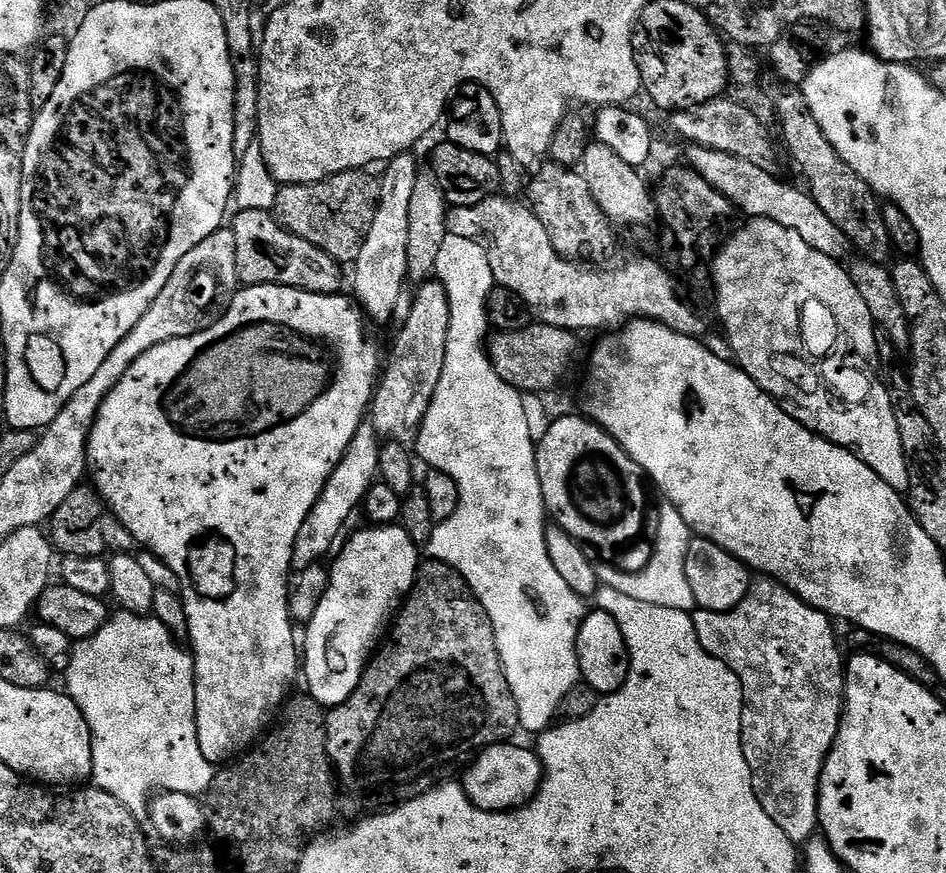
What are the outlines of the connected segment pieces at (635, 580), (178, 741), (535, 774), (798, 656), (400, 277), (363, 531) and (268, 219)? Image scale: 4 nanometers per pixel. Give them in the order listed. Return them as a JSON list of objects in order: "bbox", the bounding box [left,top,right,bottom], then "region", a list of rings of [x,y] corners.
[{"bbox":[596,503,696,613],"region":[[[661,503],[660,521],[656,524],[656,549],[648,560],[648,565],[641,572],[623,572],[612,564],[600,564],[596,569],[598,578],[604,588],[618,590],[618,594],[626,594],[626,598],[634,598],[637,602],[651,602],[653,606],[666,606],[666,610],[682,610],[691,613],[696,608],[694,594],[690,594],[690,582],[686,582],[686,550],[694,538],[692,529],[686,526],[682,514],[670,503]]]},{"bbox":[66,610,214,813],"region":[[[116,610],[109,615],[108,621],[102,626],[102,630],[98,630],[90,638],[75,641],[72,649],[70,666],[66,673],[68,678],[67,695],[72,697],[72,701],[76,703],[78,710],[82,710],[82,714],[90,726],[90,734],[92,735],[91,783],[97,788],[106,790],[106,794],[114,794],[114,798],[118,798],[118,802],[122,802],[122,806],[126,806],[126,810],[131,812],[139,813],[141,811],[140,808],[147,809],[150,804],[150,797],[153,794],[177,792],[178,794],[200,798],[207,793],[209,786],[212,784],[214,766],[208,761],[206,754],[202,754],[202,746],[198,746],[198,726],[196,725],[196,662],[192,659],[191,651],[185,645],[183,648],[180,644],[183,643],[177,637],[172,636],[170,630],[166,630],[166,626],[162,626],[162,622],[158,622],[156,616],[151,614],[136,616],[132,612]]]},{"bbox":[462,742,544,812],"region":[[[505,742],[502,744],[491,744],[490,747],[483,749],[475,757],[476,761],[464,772],[462,787],[468,799],[476,808],[481,808],[487,812],[510,812],[517,808],[523,808],[536,797],[536,791],[540,788],[540,783],[544,777],[544,767],[539,756],[531,747],[523,748],[517,742]]]},{"bbox":[691,578,846,846],"region":[[[767,578],[753,579],[751,586],[748,587],[746,598],[742,598],[742,602],[738,602],[738,606],[734,606],[728,612],[711,612],[705,608],[696,608],[691,613],[691,618],[694,622],[694,630],[698,634],[698,642],[702,642],[702,650],[706,650],[714,658],[726,662],[726,666],[730,666],[730,670],[734,670],[734,674],[738,674],[738,678],[742,682],[742,690],[744,691],[742,754],[746,754],[746,762],[750,766],[752,785],[756,791],[758,802],[762,806],[762,810],[766,810],[766,814],[770,814],[770,818],[774,818],[774,822],[778,822],[782,834],[786,834],[786,838],[790,838],[793,844],[802,846],[818,832],[820,822],[820,815],[818,814],[820,775],[824,769],[828,752],[832,749],[833,742],[836,741],[840,729],[840,720],[843,716],[846,666],[836,642],[836,636],[832,628],[834,627],[833,621],[824,612],[810,607],[802,598],[795,596],[785,584]]]},{"bbox":[354,154,418,324],"region":[[[405,154],[387,161],[384,176],[379,177],[380,201],[374,214],[374,222],[370,226],[370,234],[366,234],[366,242],[362,242],[362,250],[354,261],[356,268],[356,296],[354,300],[362,309],[369,321],[377,320],[384,324],[396,312],[400,304],[400,295],[404,292],[404,284],[408,280],[406,266],[406,241],[410,238],[410,197],[414,191],[414,182],[418,182],[418,165],[415,155]]]},{"bbox":[302,524,422,710],"region":[[[385,524],[383,526],[364,526],[361,527],[349,540],[349,544],[342,554],[334,560],[328,574],[328,589],[322,598],[322,602],[318,602],[318,610],[314,610],[314,618],[310,618],[306,625],[308,633],[302,636],[302,680],[308,683],[306,688],[307,695],[323,704],[325,709],[331,710],[344,704],[350,698],[350,694],[354,694],[356,687],[360,685],[360,679],[364,676],[364,669],[368,666],[368,661],[372,659],[377,651],[378,645],[385,639],[386,633],[389,631],[390,625],[393,623],[394,617],[398,609],[403,605],[407,595],[411,592],[414,582],[416,581],[416,572],[420,569],[422,563],[422,552],[416,549],[417,541],[410,534],[406,534],[406,530],[396,524]]]},{"bbox":[230,209,342,296],"region":[[[246,209],[236,214],[231,217],[230,227],[234,234],[236,278],[241,285],[277,284],[327,296],[341,291],[342,265],[339,260],[306,242],[306,238],[298,238],[293,232],[286,231],[271,211]]]}]

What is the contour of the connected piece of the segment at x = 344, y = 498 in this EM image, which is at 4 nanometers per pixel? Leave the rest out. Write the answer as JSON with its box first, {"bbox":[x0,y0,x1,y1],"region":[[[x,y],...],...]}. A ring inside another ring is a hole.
{"bbox":[292,423,381,569],"region":[[[371,423],[361,424],[342,462],[338,462],[338,466],[330,474],[318,502],[314,502],[314,510],[310,510],[306,522],[302,522],[302,530],[298,530],[298,538],[294,542],[294,554],[292,555],[293,569],[321,563],[327,557],[338,530],[345,525],[346,518],[355,507],[363,505],[364,496],[370,490],[370,486],[377,483],[381,447],[381,439],[376,435]]]}

